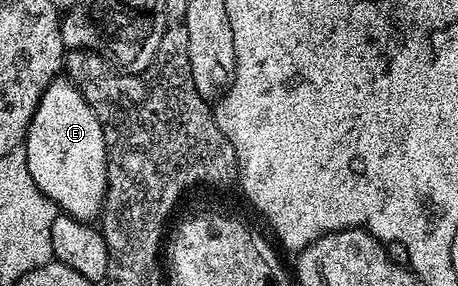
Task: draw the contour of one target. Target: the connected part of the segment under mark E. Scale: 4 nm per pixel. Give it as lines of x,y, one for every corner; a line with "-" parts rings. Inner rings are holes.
57,78
44,87
42,98
32,115
28,135
22,145
22,151
28,158
30,178
56,204
63,215
73,216
75,220
92,222
104,211
104,195
108,189
108,163
106,162
106,142
104,128
92,107
82,98
82,94
67,78

